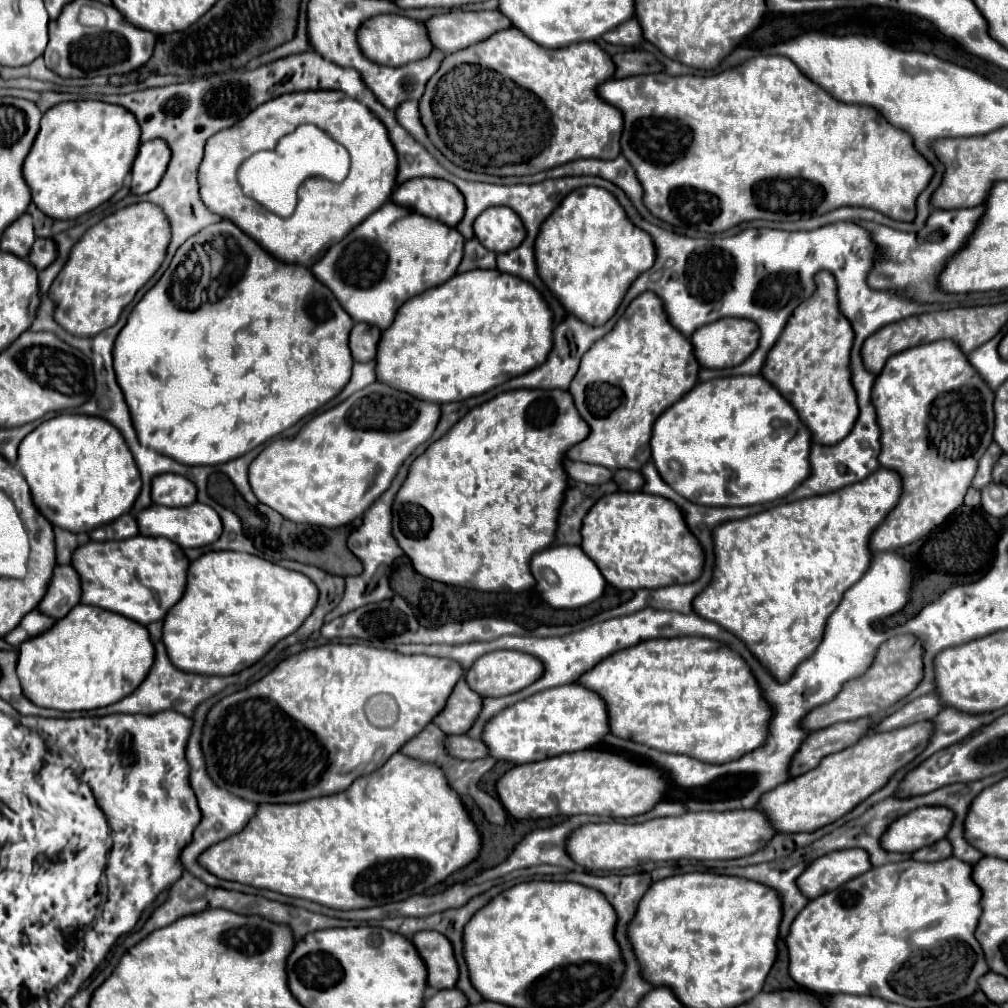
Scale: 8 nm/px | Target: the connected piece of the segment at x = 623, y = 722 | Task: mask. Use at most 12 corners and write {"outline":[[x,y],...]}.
{"outline":[[649,639],[575,683],[611,735],[725,763],[765,741],[751,669]]}

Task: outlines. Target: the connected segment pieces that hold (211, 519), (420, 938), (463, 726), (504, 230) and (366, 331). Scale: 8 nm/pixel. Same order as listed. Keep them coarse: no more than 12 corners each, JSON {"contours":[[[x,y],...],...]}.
{"contours":[[[203,503],[151,505],[137,515],[139,533],[179,547],[219,539],[221,519]],[[421,931],[411,943],[427,985],[453,989],[459,969],[449,941]],[[459,679],[433,723],[463,735],[481,711],[481,697]],[[489,207],[473,223],[489,251],[505,253],[525,239],[509,207]],[[355,323],[349,349],[355,361],[373,361],[381,329]]]}

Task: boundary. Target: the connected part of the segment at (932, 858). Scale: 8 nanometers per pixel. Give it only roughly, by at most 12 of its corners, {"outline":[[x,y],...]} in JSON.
{"outline":[[941,839],[911,857],[923,863],[937,861],[951,855],[949,841]]}

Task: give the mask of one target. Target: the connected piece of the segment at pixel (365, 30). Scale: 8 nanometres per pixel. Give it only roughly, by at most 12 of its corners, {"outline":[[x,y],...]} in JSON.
{"outline":[[403,15],[367,19],[357,41],[379,65],[431,53],[425,25]]}

